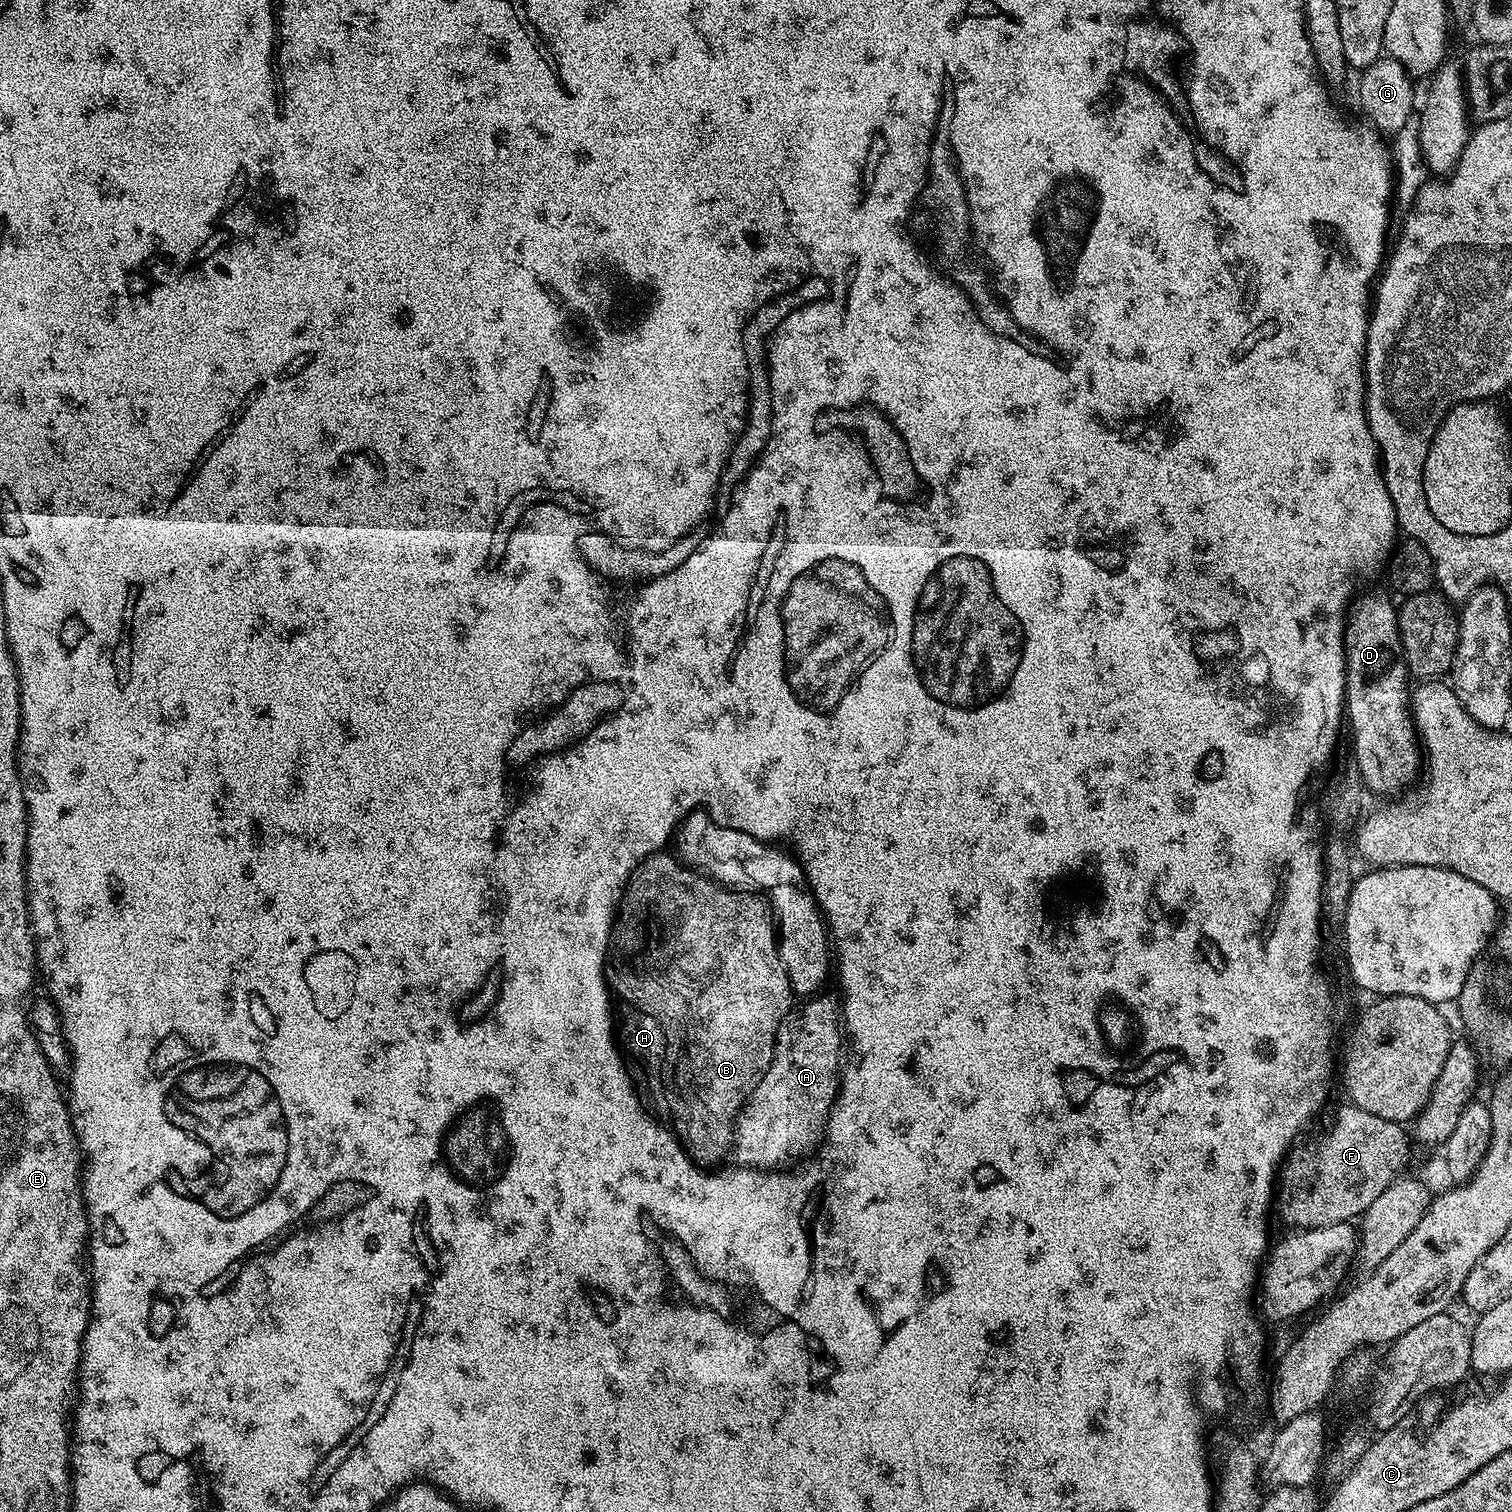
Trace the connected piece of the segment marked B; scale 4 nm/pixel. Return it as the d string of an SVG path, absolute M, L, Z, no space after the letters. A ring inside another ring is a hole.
M661 850L648 856L643 863L636 868L632 873L631 879L628 880L628 885L624 889L624 897L620 900L620 906L616 914L616 923L612 925L612 942L608 946L608 962L606 965L606 976L610 981L610 988L617 997L621 995L628 996L633 1003L639 1004L640 1008L646 1012L651 1012L656 1016L656 1006L664 1006L660 1008L662 1012L662 1024L667 1028L668 1040L672 1040L671 1051L667 1051L667 1055L663 1059L663 1068L661 1070L662 1078L664 1079L664 1098L668 1104L668 1114L670 1117L670 1125L674 1133L675 1139L679 1140L684 1151L687 1152L689 1158L694 1164L699 1164L701 1168L708 1170L713 1166L720 1166L729 1159L730 1153L733 1151L734 1133L736 1132L736 1116L740 1113L740 1109L744 1107L745 1102L742 1100L745 1092L749 1092L752 1083L755 1083L755 1078L760 1073L760 1069L764 1068L764 1063L768 1060L769 1049L771 1043L772 1029L776 1025L778 1014L784 1005L784 998L791 992L791 984L787 977L786 969L776 966L774 962L774 954L772 950L772 936L770 936L770 928L768 922L768 912L765 911L763 904L759 900L748 900L748 896L728 896L728 892L720 892L720 888L712 888L712 884L704 883L704 880L696 880L696 876L692 876L692 872L686 871L683 859L674 857L668 853L668 850ZM722 956L726 956L726 966L738 966L740 978L742 982L746 982L746 970L748 970L748 978L756 978L756 986L754 992L756 996L750 996L750 988L748 988L748 996L744 996L742 990L742 1004L736 1012L736 1008L732 1008L730 1014L730 1004L728 1002L720 1002L720 983L716 981L722 970ZM668 974L680 974L678 980L670 978ZM750 998L756 998L756 1004L750 1004Z

